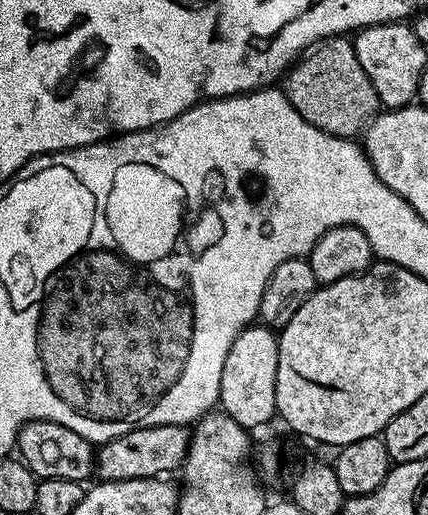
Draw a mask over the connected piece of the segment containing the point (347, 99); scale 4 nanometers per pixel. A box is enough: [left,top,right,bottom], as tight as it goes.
[283,37,381,139]

